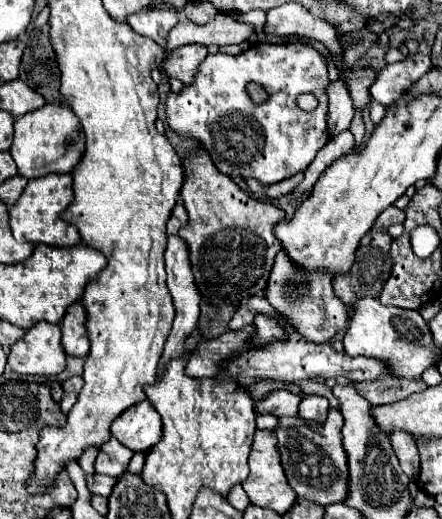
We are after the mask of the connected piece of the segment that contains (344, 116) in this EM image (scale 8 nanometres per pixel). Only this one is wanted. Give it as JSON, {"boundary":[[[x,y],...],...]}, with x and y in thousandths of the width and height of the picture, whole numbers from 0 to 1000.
{"boundary":[[[774,156],[747,160],[742,168],[747,187],[747,210],[742,210],[742,256],[765,260],[778,249],[792,245],[792,233],[801,225],[801,202],[787,183],[787,171]]]}

